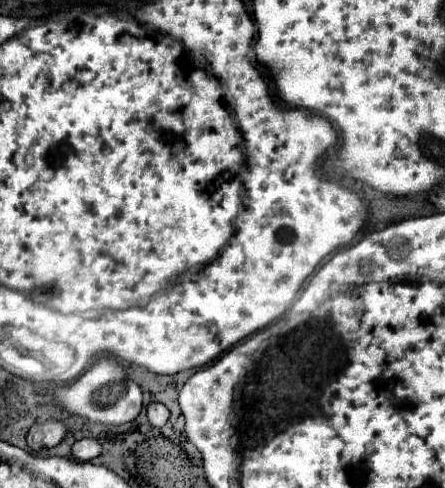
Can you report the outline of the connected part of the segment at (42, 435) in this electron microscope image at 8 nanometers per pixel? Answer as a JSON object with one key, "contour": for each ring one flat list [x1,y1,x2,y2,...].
{"contour":[[43,421,43,423,33,423,29,433,27,433,27,445,33,451,39,451,43,447,55,447,57,443,63,441,67,433,67,425,63,421]]}

